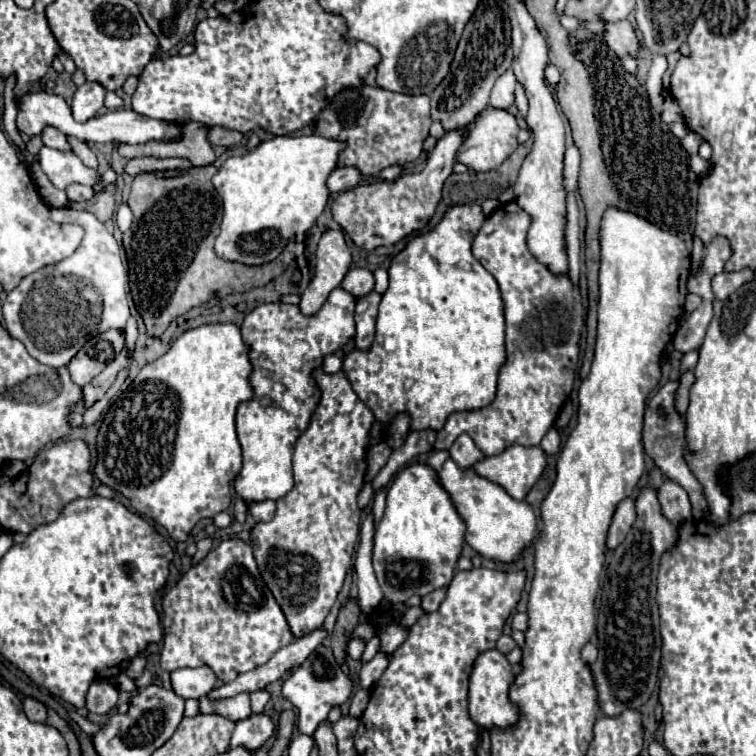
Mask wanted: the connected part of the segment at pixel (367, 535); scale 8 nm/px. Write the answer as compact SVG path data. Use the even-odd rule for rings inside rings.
M373 511L365 517L361 525L361 543L357 549L355 559L355 571L357 571L357 585L359 585L359 605L363 613L371 613L383 599L383 591L375 579L373 567L371 567L371 549L373 549L373 537L375 534L375 521Z

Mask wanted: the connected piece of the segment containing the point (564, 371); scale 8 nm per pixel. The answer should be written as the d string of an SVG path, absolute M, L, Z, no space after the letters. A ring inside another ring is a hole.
M507 203L499 207L495 213L491 213L479 233L473 239L473 257L495 277L501 289L503 305L505 305L505 347L507 347L507 359L499 369L497 379L497 395L491 405L479 409L479 411L465 411L465 413L453 413L445 427L437 433L435 451L449 449L455 439L461 433L467 433L475 445L481 449L485 457L495 457L495 453L503 453L507 445L539 445L543 435L551 429L551 425L557 419L557 413L567 399L567 395L573 389L577 363L579 363L579 339L583 329L583 307L581 307L581 295L579 289L575 289L569 281L569 277L555 277L551 271L541 265L527 249L527 229L529 229L529 215L523 213L517 203ZM525 331L539 331L539 347L527 345L527 333Z

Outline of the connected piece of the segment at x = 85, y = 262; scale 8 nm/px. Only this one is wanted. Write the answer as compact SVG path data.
M63 207L51 209L51 219L81 225L85 229L83 241L71 257L25 277L21 285L7 295L3 317L11 337L19 339L31 357L49 367L63 367L87 339L111 327L125 329L129 319L129 275L121 261L119 243L93 213Z

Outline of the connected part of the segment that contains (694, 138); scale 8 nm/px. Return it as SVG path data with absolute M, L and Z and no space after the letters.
M689 131L689 133L687 133L687 137L683 139L683 147L687 149L687 153L689 153L689 155L697 155L701 141L703 141L703 139L701 139L697 133Z

